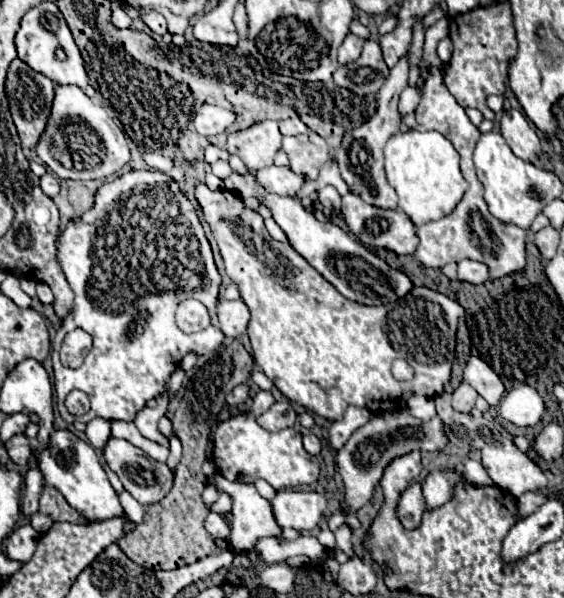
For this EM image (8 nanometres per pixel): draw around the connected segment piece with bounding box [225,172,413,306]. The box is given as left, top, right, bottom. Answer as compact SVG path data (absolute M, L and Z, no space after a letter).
M249 172L245 176L241 174L231 174L225 180L227 190L239 194L241 198L247 196L255 196L257 200L265 202L271 212L275 222L281 226L281 230L287 234L291 246L325 278L329 280L345 298L363 304L363 306L381 306L381 304L389 304L395 302L399 298L403 298L411 288L413 282L407 274L403 274L401 270L393 270L385 260L381 260L379 256L375 256L373 252L369 252L361 242L349 238L347 232L343 232L339 226L335 226L333 222L319 222L311 212L307 212L299 200L291 198L291 196L275 196L275 194L267 194L259 182L255 182L255 174Z

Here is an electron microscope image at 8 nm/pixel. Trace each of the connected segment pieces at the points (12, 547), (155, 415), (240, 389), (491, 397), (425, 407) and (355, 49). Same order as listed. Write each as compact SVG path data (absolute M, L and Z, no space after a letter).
M29 524L15 528L11 532L11 536L7 538L7 544L5 544L5 550L7 550L9 558L19 560L19 562L29 562L33 552L35 552L37 538L39 538L39 534Z
M157 406L157 408L143 408L137 416L135 416L135 426L139 428L139 432L145 436L145 438L149 438L149 440L153 440L153 442L159 442L161 446L167 446L169 448L169 440L157 430L157 420L161 418L165 414L165 410L161 408L161 406Z
M241 384L241 386L237 386L237 388L233 388L229 394L227 394L227 406L239 406L239 404L243 404L245 402L245 398L249 396L249 390L247 390L247 386L245 384Z
M477 356L469 358L463 380L467 384L471 384L477 390L477 394L481 394L491 406L497 406L505 392L505 386L499 380L499 376L493 372L493 368Z
M413 396L407 402L407 408L415 418L421 418L421 420L431 420L435 416L435 404L431 398L425 398L425 396Z
M347 34L347 38L343 40L343 44L339 46L339 64L349 64L355 62L361 54L363 48L363 38L355 36L355 34Z

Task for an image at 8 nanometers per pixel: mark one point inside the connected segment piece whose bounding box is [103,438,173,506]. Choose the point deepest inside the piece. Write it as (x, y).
(148, 482)

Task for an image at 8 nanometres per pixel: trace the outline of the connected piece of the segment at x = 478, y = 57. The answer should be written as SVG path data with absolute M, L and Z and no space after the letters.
M509 2L481 6L477 10L451 18L449 36L453 40L453 56L445 74L447 90L463 108L477 108L485 120L495 120L495 114L487 108L485 98L489 94L503 94L507 80L507 62L515 56L515 28Z

